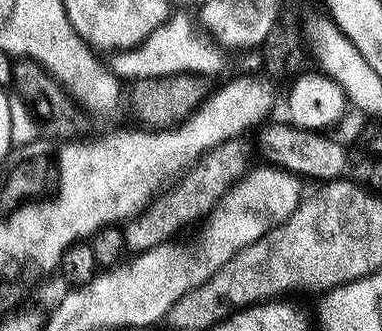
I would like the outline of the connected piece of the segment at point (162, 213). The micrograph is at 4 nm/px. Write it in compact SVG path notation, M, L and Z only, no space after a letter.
M232 138L210 148L174 183L164 188L139 215L126 221L123 228L124 242L130 251L138 254L162 243L163 238L157 235L157 230L165 230L169 235L166 237L175 238L185 224L193 220L202 221L211 207L252 167L253 148L245 141L243 138Z

